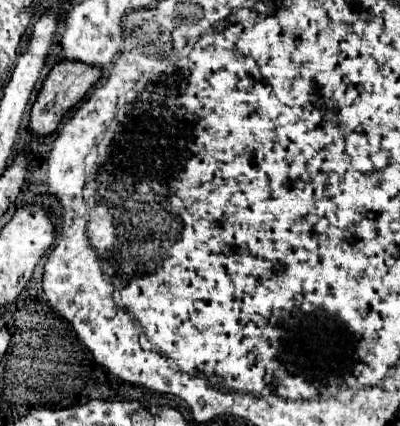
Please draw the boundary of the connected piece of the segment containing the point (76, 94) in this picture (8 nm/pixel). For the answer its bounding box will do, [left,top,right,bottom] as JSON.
[28,60,102,138]

